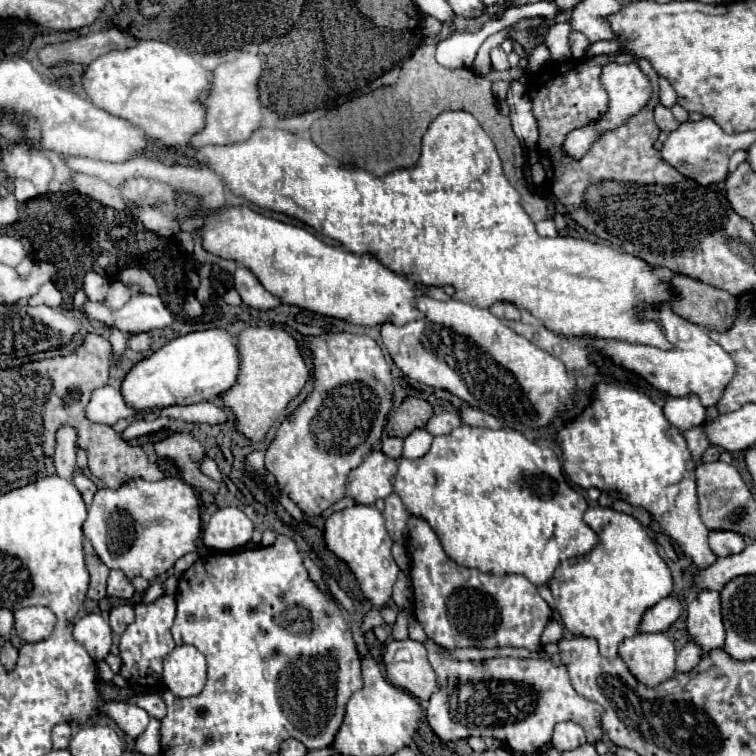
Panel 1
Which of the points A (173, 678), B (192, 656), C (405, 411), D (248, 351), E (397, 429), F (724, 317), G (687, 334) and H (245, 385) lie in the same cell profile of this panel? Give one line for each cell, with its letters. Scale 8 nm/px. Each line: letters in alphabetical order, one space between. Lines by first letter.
A B
C E
D H
F
G

